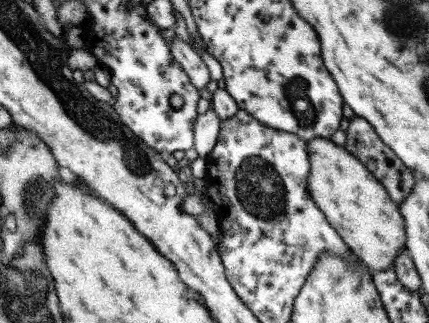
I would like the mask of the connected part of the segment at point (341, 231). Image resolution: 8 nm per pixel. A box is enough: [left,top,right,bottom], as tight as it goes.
[305,138,405,273]

